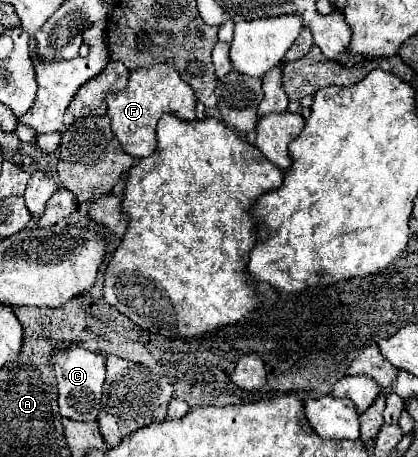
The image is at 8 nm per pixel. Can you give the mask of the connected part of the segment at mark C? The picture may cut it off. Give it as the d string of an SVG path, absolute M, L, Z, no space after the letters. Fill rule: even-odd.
M69 346L57 352L55 356L55 378L59 390L59 414L69 420L95 422L99 420L101 394L105 382L105 356L89 352L81 346Z

